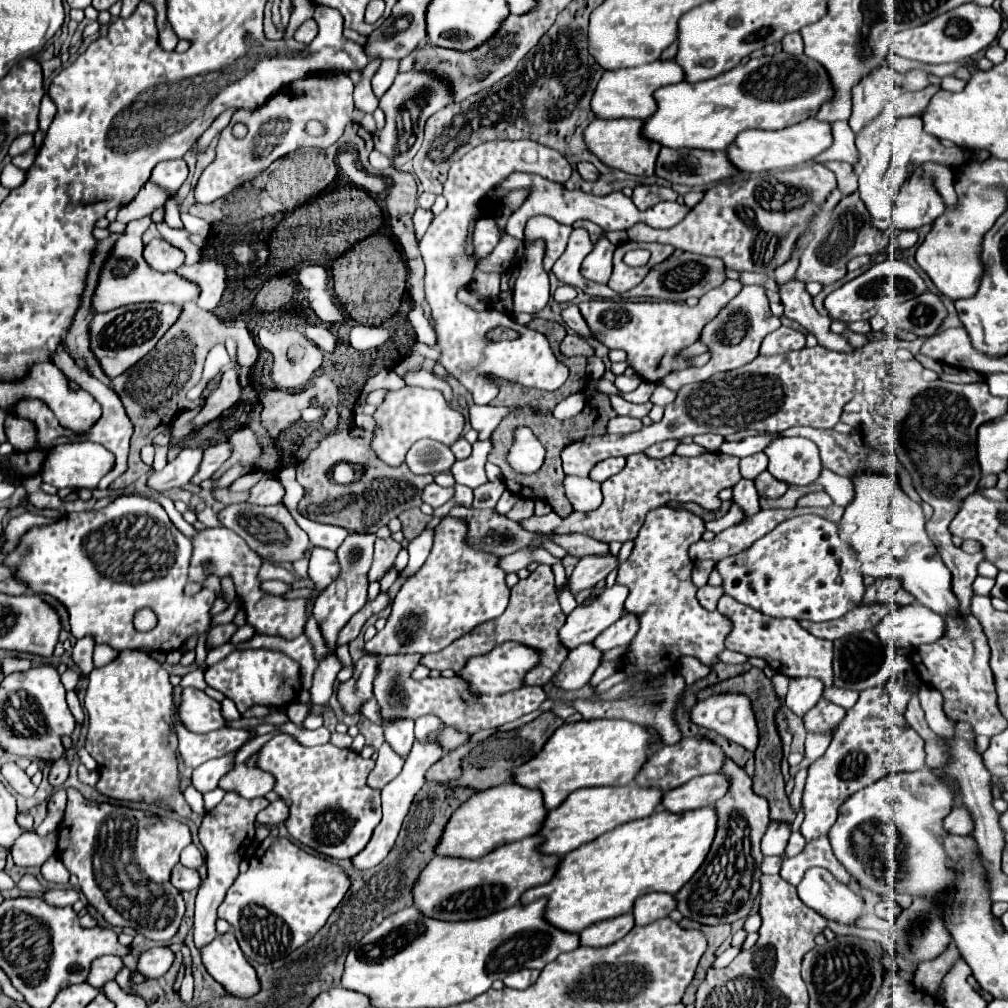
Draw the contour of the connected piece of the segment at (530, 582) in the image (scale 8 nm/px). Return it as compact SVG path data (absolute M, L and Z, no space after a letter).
M539 564L537 570L531 572L527 580L521 580L511 588L509 606L499 618L493 618L493 620L473 628L469 634L461 636L457 642L449 644L445 650L423 656L421 664L425 664L431 670L451 668L453 672L459 672L459 670L463 670L463 666L467 664L467 660L471 656L483 656L505 642L517 642L517 644L537 650L537 654L539 654L539 664L525 674L523 684L527 684L527 686L547 684L555 676L555 672L561 668L563 660L569 654L569 650L559 640L559 628L565 624L565 614L561 612L557 594L553 594L553 590L555 590L555 582L553 582L551 568L545 564Z

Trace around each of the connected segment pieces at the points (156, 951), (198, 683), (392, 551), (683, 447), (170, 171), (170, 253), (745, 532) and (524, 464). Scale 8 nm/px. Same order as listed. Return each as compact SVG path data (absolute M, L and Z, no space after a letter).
M155 946L141 954L137 972L145 974L147 978L159 978L171 968L173 960L175 960L175 954L169 946Z
M197 668L185 676L183 676L180 685L185 687L194 687L201 691L204 691L208 686L204 680L204 673L201 669Z
M387 538L387 540L377 540L375 542L375 558L373 558L373 564L371 564L371 570L369 570L369 582L379 582L395 564L395 558L399 554L403 546L399 542L395 542L393 538Z
M681 442L675 452L677 452L679 456L697 456L697 454L705 454L707 450L701 448L701 446L697 446L697 444L683 444L683 442Z
M177 158L177 160L165 160L165 162L159 162L151 174L151 180L163 188L167 188L171 192L171 196L177 194L179 186L185 182L189 174L189 168L187 168L187 162L183 158Z
M155 238L145 246L145 260L149 262L149 266L153 266L155 270L161 272L171 272L177 270L183 262L185 262L185 254L171 246L167 240L163 238Z
M829 506L829 508L793 508L793 510L761 510L759 514L755 514L753 518L745 518L741 520L739 524L723 530L721 534L717 534L713 540L699 540L695 542L691 548L689 548L689 556L691 560L705 560L705 558L711 558L715 562L719 562L721 558L727 558L727 556L733 556L733 554L739 554L743 552L745 548L749 548L755 540L763 538L765 534L769 534L777 524L793 518L793 516L803 516L803 514L817 514L817 516L823 516L823 518L829 518L833 522L839 522L841 516L843 516L843 508L841 506Z
M519 426L519 428L515 428L513 444L507 452L507 462L517 473L532 474L543 464L545 452L545 448L533 436L533 432L525 426Z

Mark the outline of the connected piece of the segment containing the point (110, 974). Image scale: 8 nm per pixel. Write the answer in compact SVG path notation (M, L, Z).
M105 956L105 958L97 958L97 962L93 962L93 970L89 972L87 982L95 988L103 988L105 982L115 980L117 972L123 968L123 960L117 956Z

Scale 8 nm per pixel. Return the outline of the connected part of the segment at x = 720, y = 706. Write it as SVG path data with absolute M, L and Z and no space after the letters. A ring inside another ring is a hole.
M713 694L699 700L691 708L691 722L745 746L749 752L757 750L759 730L745 694Z

